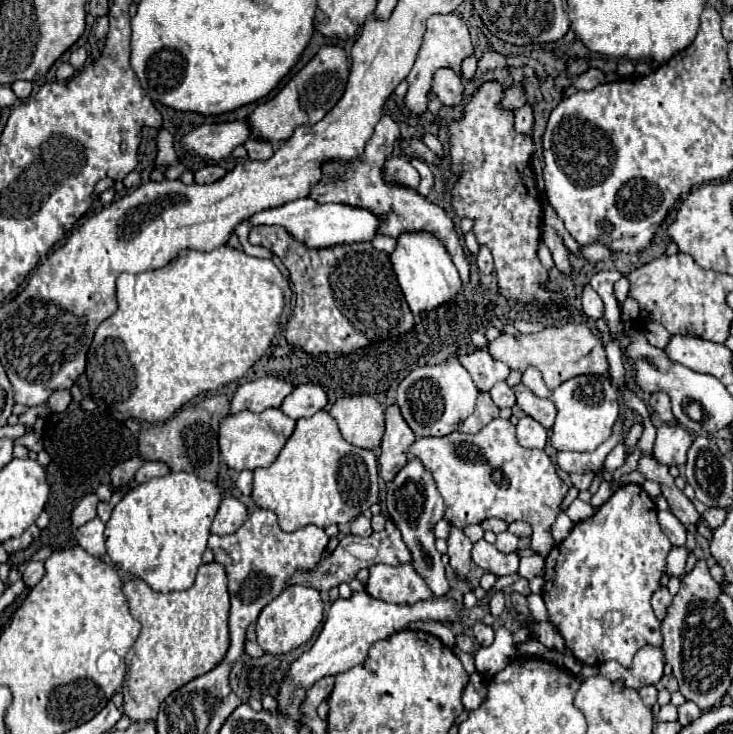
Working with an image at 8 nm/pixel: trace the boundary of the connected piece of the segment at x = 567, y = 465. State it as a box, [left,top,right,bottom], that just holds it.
[557,415,625,473]

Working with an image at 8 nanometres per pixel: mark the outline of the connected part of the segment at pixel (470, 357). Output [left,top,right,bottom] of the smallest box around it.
[459,349,509,391]

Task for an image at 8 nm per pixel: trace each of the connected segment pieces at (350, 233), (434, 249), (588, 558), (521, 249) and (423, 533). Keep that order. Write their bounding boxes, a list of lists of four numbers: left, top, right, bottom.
[[235,199,379,259],[389,231,461,313],[543,483,673,667],[449,85,561,309],[387,459,449,597]]

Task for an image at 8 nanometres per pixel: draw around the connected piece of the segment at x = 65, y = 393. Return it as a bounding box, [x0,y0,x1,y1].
[47,389,72,412]

